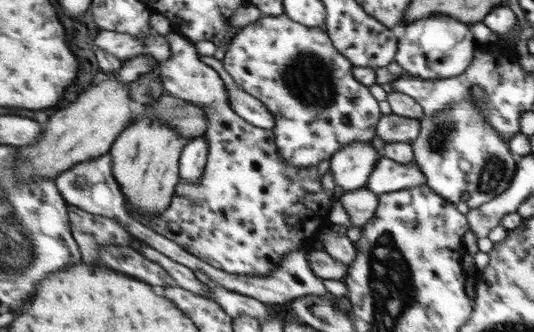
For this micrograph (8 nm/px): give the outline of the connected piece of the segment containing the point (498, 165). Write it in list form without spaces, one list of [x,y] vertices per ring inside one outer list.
[[[472,87],[462,102],[451,103],[448,109],[437,111],[419,120],[420,131],[411,141],[413,162],[423,172],[424,183],[453,204],[462,201],[472,209],[498,197],[515,175],[516,160],[508,153],[507,141],[483,121],[479,111],[487,93]]]

